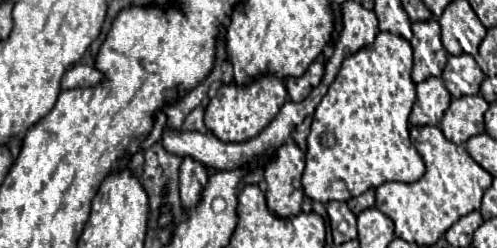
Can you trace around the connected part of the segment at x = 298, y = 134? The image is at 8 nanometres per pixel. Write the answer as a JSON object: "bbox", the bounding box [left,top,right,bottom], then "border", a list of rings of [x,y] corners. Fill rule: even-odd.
{"bbox":[292,117,312,151],"border":[[[306,117],[294,131],[292,131],[292,139],[298,143],[298,147],[302,151],[306,151],[306,137],[310,133],[310,123],[312,123],[312,117]]]}

